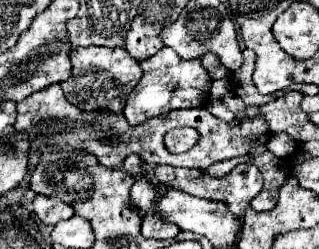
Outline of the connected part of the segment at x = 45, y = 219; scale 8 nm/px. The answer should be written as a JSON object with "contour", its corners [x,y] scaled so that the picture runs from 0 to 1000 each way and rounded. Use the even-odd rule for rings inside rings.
{"contour":[[[113,787],[100,843],[132,900],[157,900],[157,908],[182,900],[188,884],[213,884],[232,867],[232,835],[207,811],[188,811],[188,795]]]}

